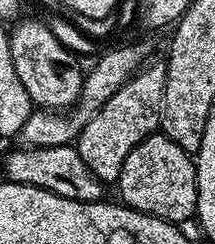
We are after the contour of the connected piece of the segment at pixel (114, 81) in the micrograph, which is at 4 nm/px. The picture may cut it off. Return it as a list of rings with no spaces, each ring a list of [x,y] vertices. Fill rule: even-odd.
[[[126,43],[123,47],[114,47],[106,51],[98,59],[94,68],[85,72],[82,81],[82,94],[78,96],[77,103],[65,113],[54,109],[31,110],[28,121],[24,121],[20,132],[20,139],[27,147],[55,147],[56,145],[71,145],[77,140],[78,134],[96,117],[96,113],[116,93],[116,89],[124,86],[129,79],[146,66],[151,58],[150,47],[146,43]]]

